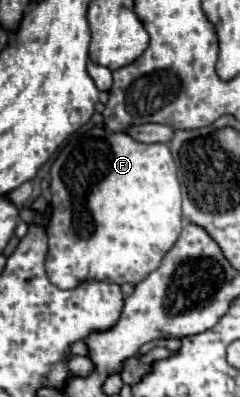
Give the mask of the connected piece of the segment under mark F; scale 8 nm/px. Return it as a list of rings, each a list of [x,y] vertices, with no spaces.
[[[91,127],[87,131],[77,131],[73,133],[65,145],[61,147],[57,159],[51,165],[51,203],[53,203],[53,217],[47,225],[47,237],[49,237],[49,255],[47,255],[47,275],[53,285],[59,289],[71,289],[79,281],[89,281],[89,279],[101,279],[101,281],[115,281],[117,285],[123,283],[133,283],[137,285],[143,281],[151,271],[155,271],[163,259],[163,255],[173,247],[177,241],[181,229],[183,229],[183,219],[181,219],[181,191],[179,191],[179,181],[177,181],[177,167],[171,157],[171,151],[165,143],[153,143],[145,145],[139,143],[125,133],[109,133],[103,127]]]

